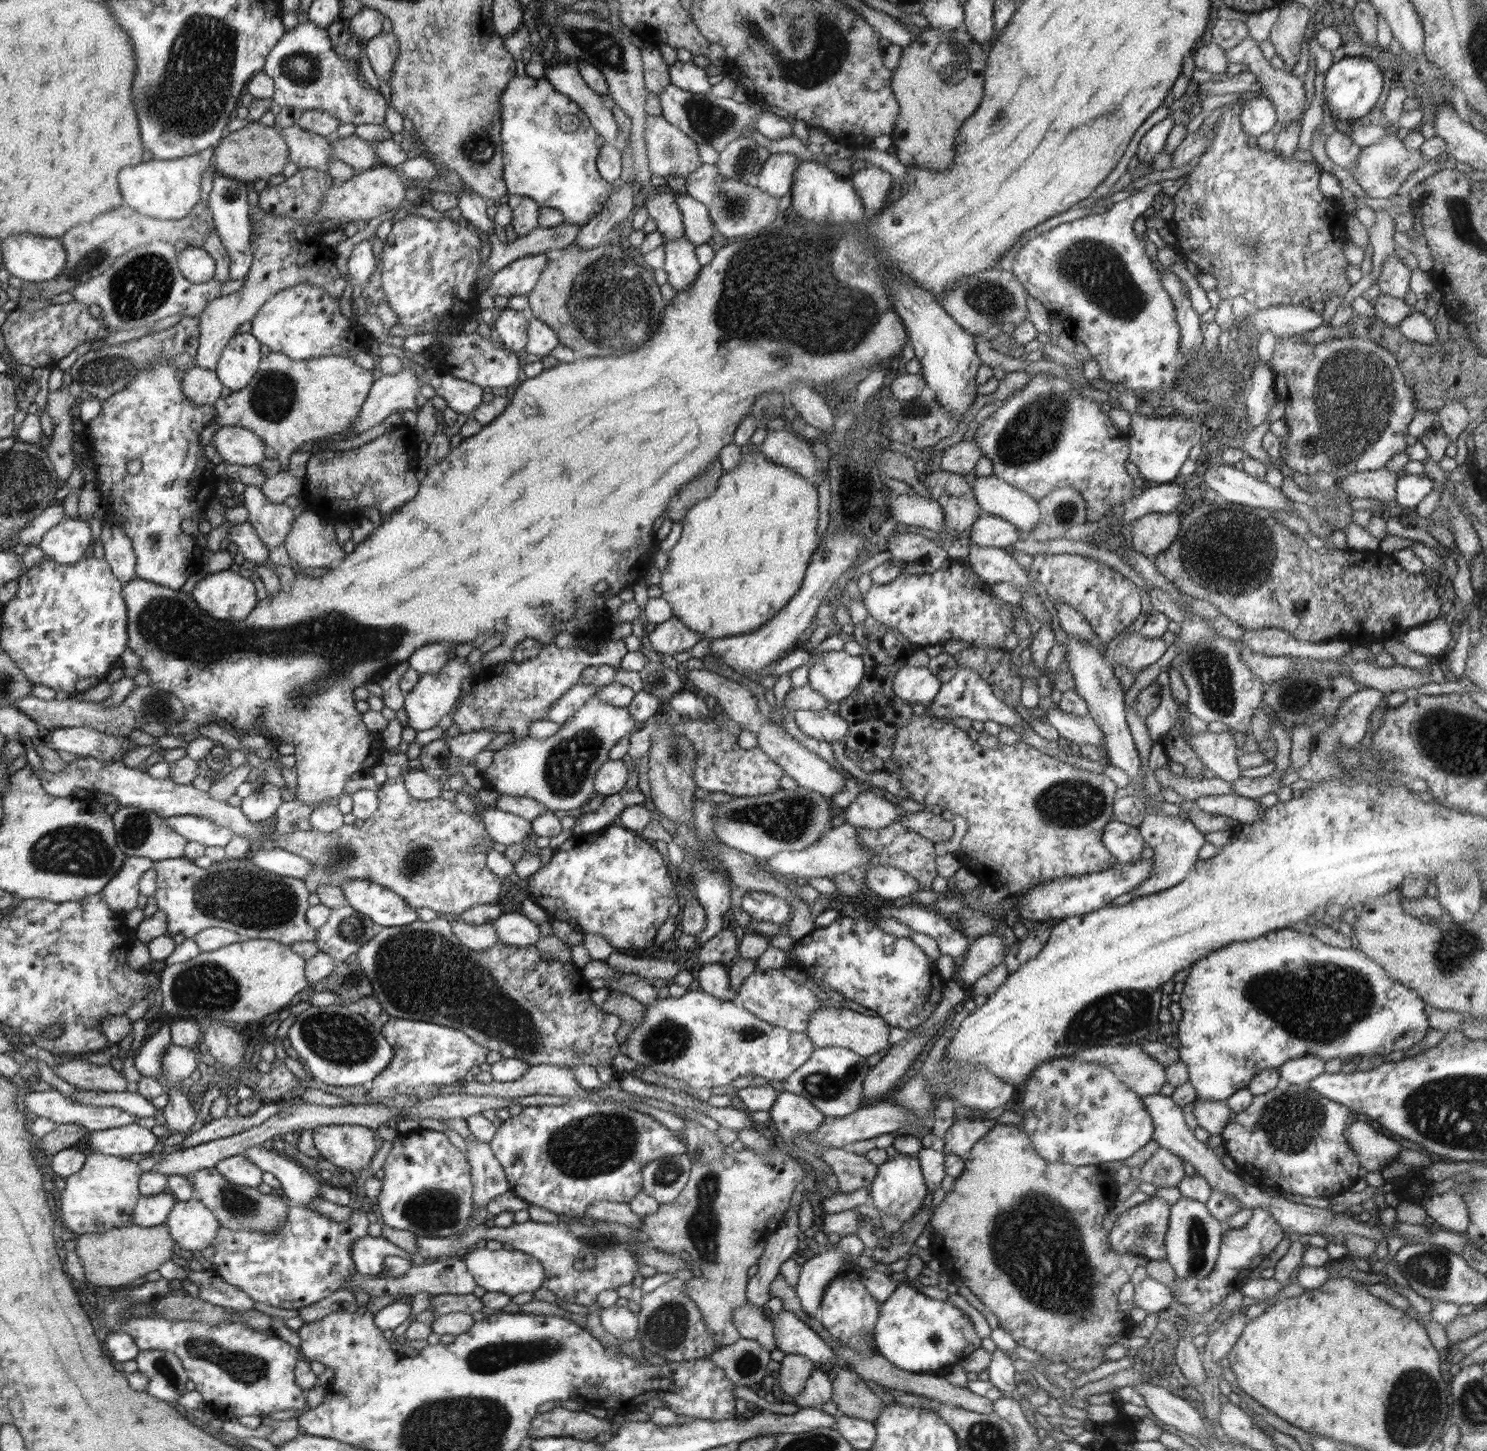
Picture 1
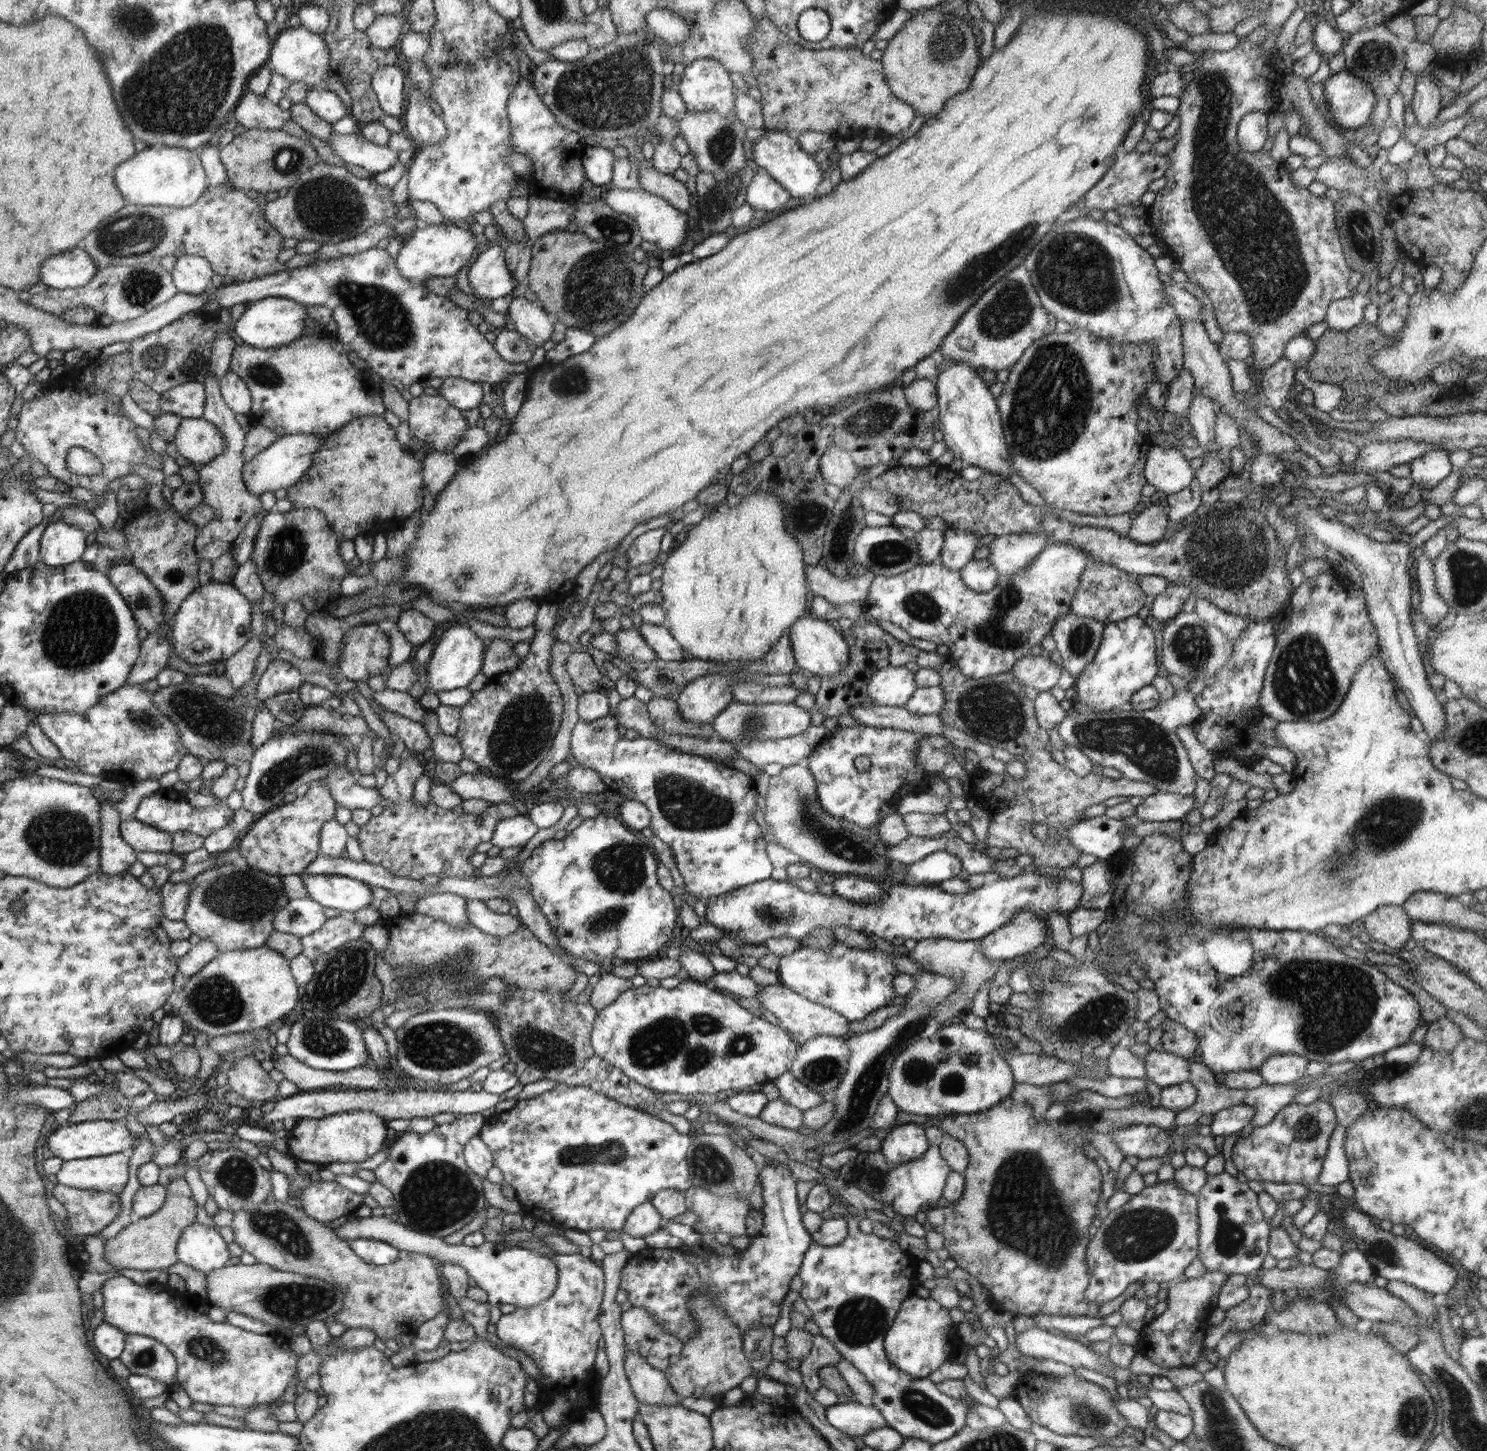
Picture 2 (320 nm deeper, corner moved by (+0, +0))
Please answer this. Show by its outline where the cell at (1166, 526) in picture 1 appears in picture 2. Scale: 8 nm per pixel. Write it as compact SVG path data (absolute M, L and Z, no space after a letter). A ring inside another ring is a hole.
M1154 500L1152 505L1133 516L1127 536L1137 543L1157 543L1165 538L1168 523L1169 516L1164 506Z

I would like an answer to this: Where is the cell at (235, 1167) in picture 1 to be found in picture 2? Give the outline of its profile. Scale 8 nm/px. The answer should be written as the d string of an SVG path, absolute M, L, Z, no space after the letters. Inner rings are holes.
M229 1147L227 1150L210 1150L196 1160L200 1177L208 1189L208 1193L218 1208L236 1213L238 1211L252 1210L264 1204L264 1200L272 1192L270 1171L262 1168L256 1158L247 1156L237 1148Z

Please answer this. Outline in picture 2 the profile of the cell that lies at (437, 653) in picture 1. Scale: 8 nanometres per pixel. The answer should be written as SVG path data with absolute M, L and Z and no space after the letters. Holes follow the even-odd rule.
M409 603L398 616L397 625L412 646L425 648L430 644L430 634L433 634L436 622L426 617L422 612L409 607Z

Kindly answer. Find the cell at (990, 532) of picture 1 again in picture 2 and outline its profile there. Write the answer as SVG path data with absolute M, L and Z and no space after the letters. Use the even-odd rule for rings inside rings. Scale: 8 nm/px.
M947 528L944 532L944 542L938 561L948 570L962 570L968 561L974 560L974 551L980 547L980 536L970 534L965 530Z

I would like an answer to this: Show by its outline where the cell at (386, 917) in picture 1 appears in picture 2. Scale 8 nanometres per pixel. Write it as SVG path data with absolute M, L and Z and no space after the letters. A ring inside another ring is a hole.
M333 874L301 875L307 896L324 908L334 908L345 914L354 913L374 898L370 887L361 880Z

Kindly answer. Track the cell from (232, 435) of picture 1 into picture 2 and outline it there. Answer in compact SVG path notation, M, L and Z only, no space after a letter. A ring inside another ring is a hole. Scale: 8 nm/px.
M204 418L182 419L173 443L176 450L192 464L208 464L227 448L222 431Z

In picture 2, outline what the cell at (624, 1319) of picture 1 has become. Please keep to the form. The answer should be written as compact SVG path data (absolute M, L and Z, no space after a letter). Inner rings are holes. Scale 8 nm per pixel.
M626 1354L626 1373L639 1402L656 1406L678 1406L682 1397L674 1392L666 1375L650 1366L639 1354Z

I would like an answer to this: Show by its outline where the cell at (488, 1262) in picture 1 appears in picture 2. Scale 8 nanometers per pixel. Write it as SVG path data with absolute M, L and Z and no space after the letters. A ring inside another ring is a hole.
M386 1215L358 1218L358 1221L346 1222L334 1231L346 1242L356 1238L380 1239L391 1243L399 1251L418 1252L431 1255L438 1263L453 1262L461 1266L479 1288L488 1294L487 1304L501 1306L511 1304L516 1308L528 1308L542 1305L552 1297L558 1288L558 1265L549 1258L515 1244L503 1244L486 1241L480 1246L449 1245L443 1238L415 1232Z

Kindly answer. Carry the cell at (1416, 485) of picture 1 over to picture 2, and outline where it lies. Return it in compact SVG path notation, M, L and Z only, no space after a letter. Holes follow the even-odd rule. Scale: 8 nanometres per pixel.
M1444 449L1429 450L1408 464L1412 469L1410 478L1412 478L1414 486L1422 486L1426 488L1426 492L1438 486L1454 471L1448 458L1448 452Z

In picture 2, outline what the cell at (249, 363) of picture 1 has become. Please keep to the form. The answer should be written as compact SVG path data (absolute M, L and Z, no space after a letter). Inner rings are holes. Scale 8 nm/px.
M229 370L224 378L219 380L219 386L227 405L236 414L250 414L254 399L251 397L250 387L239 374Z

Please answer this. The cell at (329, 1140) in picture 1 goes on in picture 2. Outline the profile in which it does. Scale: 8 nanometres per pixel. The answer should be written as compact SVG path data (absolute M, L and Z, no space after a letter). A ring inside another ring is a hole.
M367 1110L339 1112L324 1118L303 1118L291 1128L287 1146L295 1160L320 1166L334 1162L359 1163L382 1151L388 1129L384 1118Z

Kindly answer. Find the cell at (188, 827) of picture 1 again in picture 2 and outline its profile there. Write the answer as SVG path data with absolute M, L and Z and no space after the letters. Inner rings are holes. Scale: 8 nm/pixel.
M160 787L156 792L150 796L144 796L134 812L134 819L140 820L142 823L158 827L162 830L171 832L193 832L198 836L206 838L219 828L228 826L233 820L234 811L232 811L226 802L218 800L216 805L206 808L193 808L188 804L185 795L170 787Z

